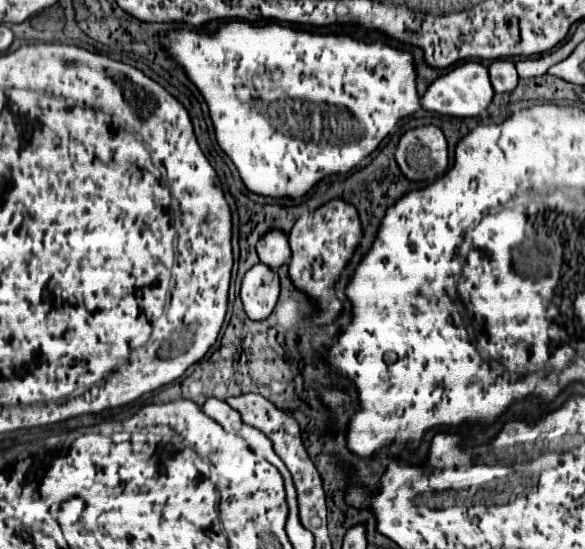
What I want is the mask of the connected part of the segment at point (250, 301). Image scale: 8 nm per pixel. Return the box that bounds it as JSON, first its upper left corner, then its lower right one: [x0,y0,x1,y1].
[240,263,280,321]

